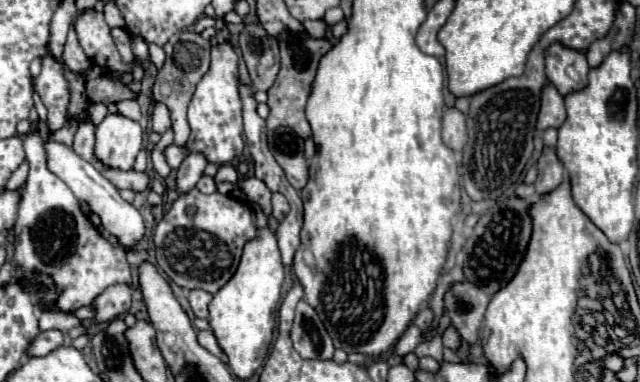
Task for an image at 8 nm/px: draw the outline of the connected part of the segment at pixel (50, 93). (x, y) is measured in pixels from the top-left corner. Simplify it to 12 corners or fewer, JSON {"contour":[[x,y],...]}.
{"contour":[[44,58],[34,90],[48,108],[46,126],[68,120],[70,88],[64,64]]}

